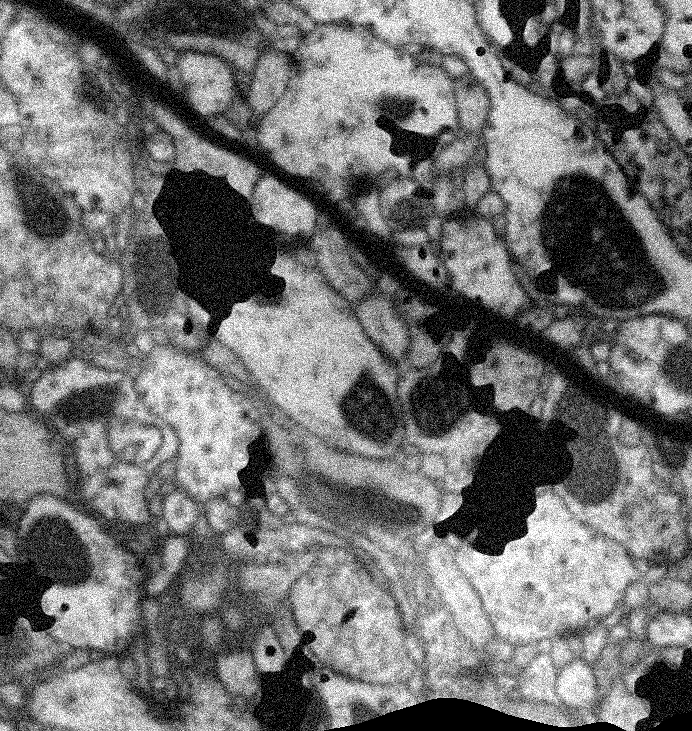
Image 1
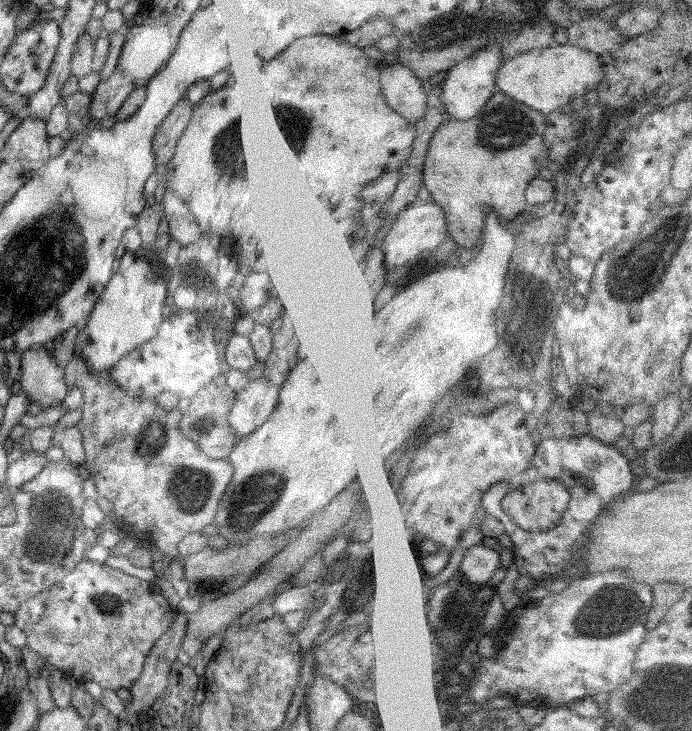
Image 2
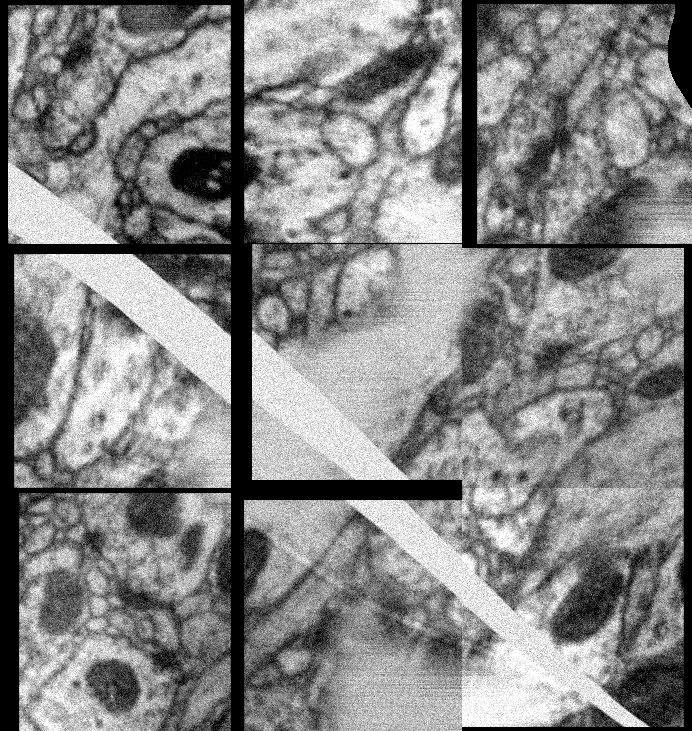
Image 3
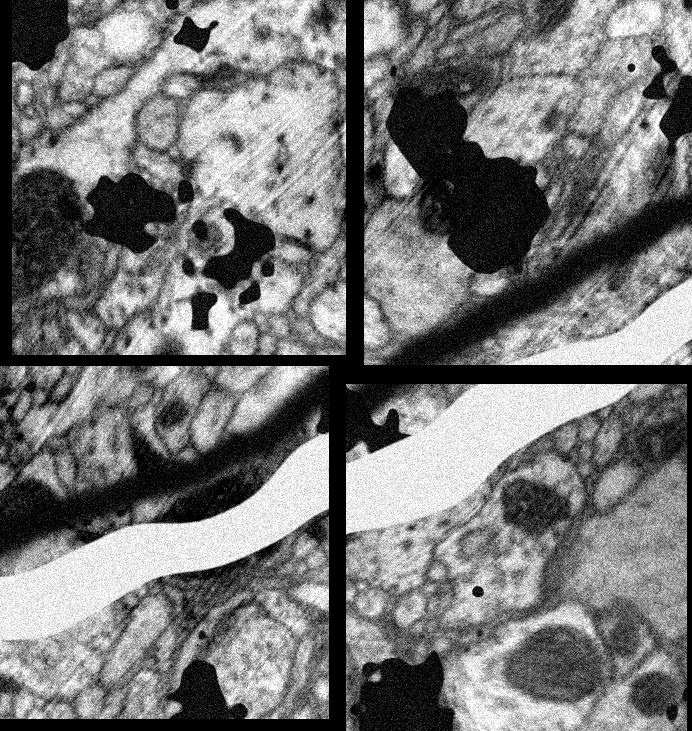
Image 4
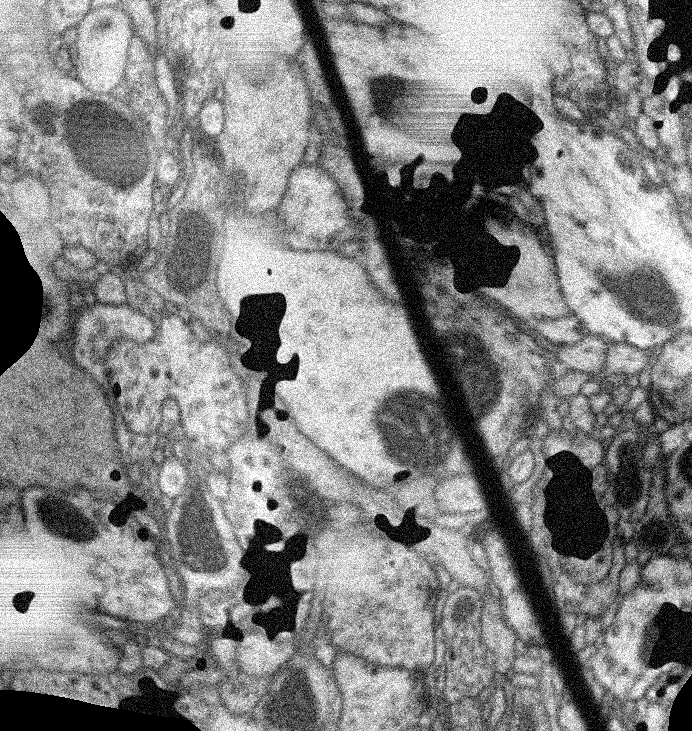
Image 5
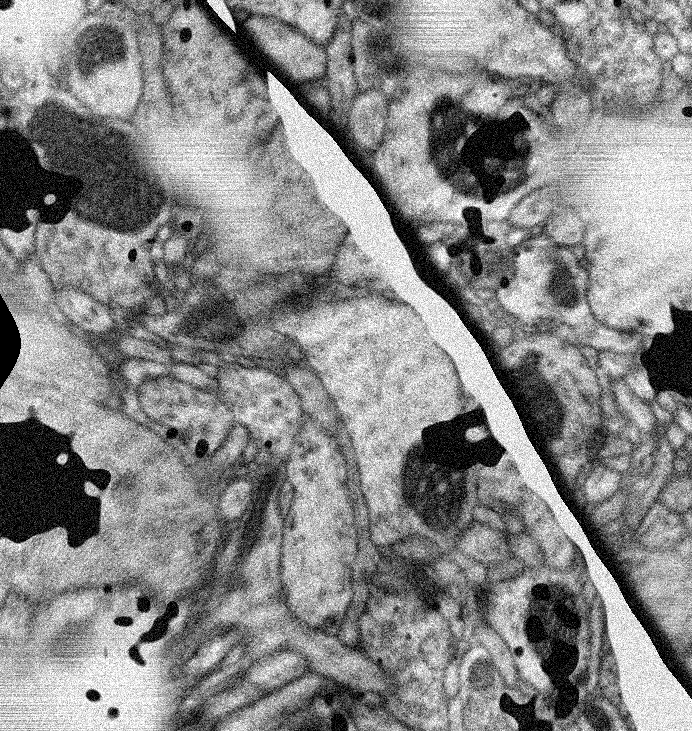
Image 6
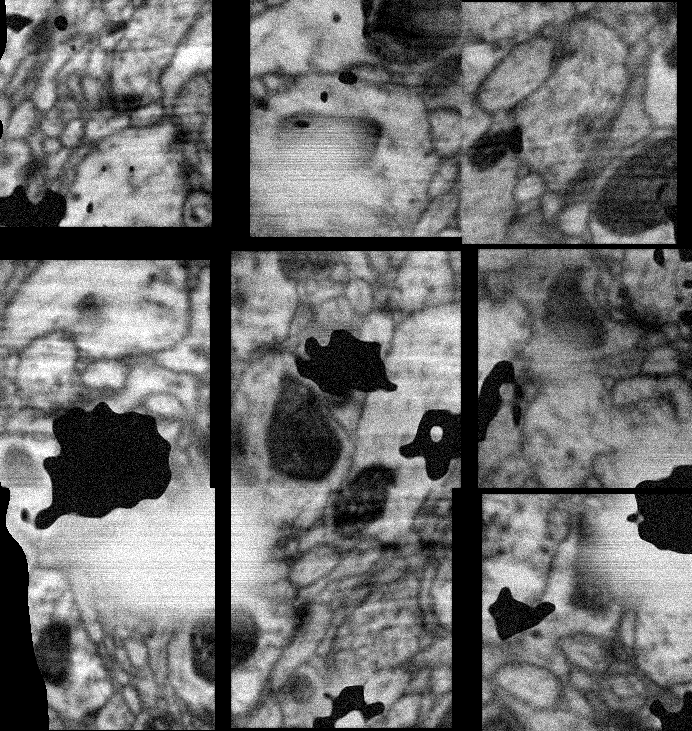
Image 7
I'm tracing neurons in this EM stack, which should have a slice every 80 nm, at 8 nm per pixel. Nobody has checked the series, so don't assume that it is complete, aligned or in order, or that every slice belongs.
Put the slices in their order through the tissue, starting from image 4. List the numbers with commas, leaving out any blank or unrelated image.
4, 1, 2, 3, 5, 7, 6

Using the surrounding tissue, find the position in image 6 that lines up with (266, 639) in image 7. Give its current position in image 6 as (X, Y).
(515, 616)

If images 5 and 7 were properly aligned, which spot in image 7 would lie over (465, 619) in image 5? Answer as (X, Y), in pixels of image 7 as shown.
(300, 702)

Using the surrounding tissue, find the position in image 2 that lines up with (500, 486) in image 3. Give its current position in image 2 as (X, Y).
(530, 496)

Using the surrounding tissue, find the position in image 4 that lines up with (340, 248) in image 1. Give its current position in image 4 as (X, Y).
(284, 342)

